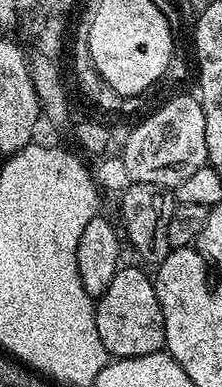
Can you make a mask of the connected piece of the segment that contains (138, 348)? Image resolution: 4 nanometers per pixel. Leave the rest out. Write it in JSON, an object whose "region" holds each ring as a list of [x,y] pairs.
{"region":[[[120,267],[115,272],[113,283],[109,283],[107,290],[97,298],[95,318],[97,319],[97,335],[101,335],[101,343],[105,343],[105,351],[112,358],[153,355],[166,346],[165,319],[161,315],[161,303],[157,299],[154,280],[148,274],[146,277],[139,269]]]}

